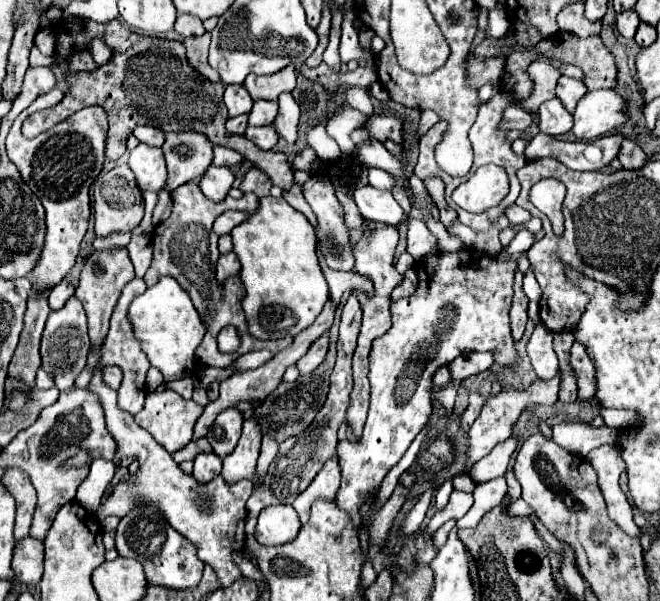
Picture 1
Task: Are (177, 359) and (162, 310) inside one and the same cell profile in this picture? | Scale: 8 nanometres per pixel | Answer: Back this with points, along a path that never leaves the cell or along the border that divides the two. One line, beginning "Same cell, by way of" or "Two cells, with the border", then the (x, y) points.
Same cell, by way of (183, 341)

